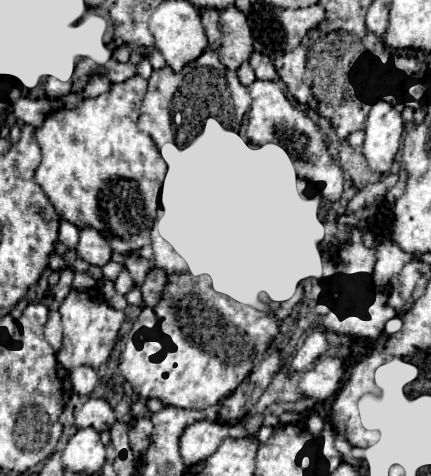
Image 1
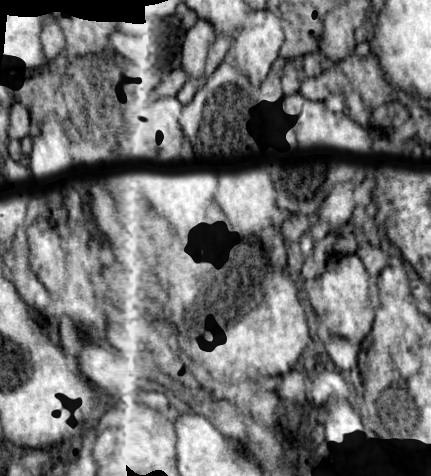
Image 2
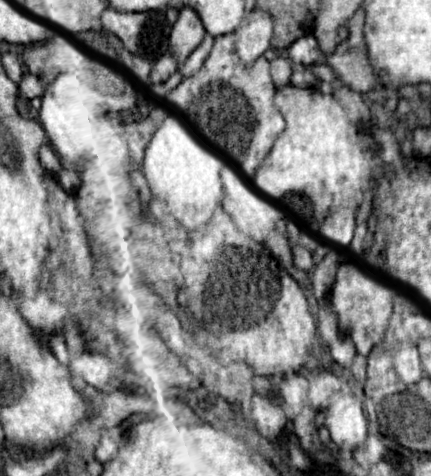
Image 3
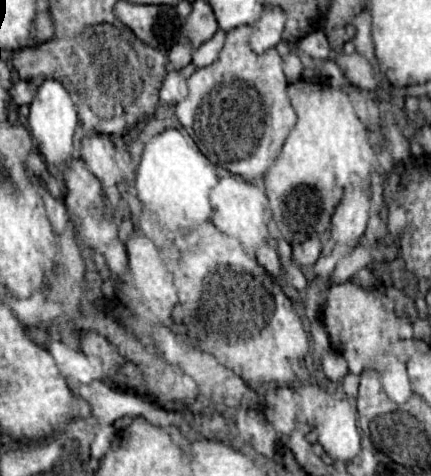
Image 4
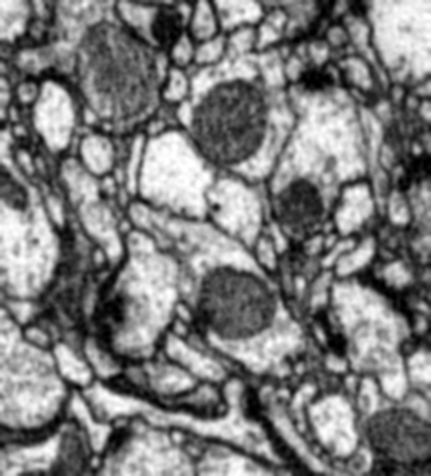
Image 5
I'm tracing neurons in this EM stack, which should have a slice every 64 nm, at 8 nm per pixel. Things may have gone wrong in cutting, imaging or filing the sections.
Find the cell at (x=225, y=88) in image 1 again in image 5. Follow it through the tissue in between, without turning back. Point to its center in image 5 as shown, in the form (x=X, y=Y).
(x=239, y=110)

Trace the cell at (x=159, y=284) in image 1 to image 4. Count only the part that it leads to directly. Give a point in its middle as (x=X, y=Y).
(x=267, y=257)

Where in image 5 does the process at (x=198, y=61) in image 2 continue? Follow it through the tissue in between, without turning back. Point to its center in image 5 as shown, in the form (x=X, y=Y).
(x=204, y=26)

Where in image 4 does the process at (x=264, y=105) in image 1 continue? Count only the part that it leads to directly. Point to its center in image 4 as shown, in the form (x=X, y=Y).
(x=175, y=90)

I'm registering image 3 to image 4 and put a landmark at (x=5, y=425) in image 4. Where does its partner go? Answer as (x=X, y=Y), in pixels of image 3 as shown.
(x=9, y=428)

